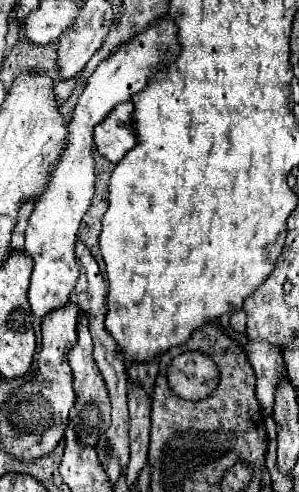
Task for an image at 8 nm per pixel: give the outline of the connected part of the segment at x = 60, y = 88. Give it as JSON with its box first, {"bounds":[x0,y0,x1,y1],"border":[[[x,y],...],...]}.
{"bounds":[55,80,75,102],"border":[[[63,80],[63,82],[57,82],[55,84],[55,94],[57,94],[57,98],[61,100],[61,102],[65,102],[69,96],[71,96],[71,90],[75,88],[75,80]]]}

